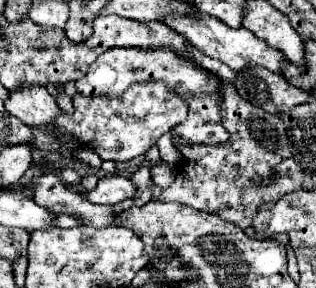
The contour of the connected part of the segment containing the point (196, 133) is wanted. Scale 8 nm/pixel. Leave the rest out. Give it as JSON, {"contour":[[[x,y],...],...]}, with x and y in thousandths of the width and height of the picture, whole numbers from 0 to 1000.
{"contour":[[[424,163],[342,170],[297,212],[291,233],[278,233],[278,253],[241,281],[241,309],[259,330],[373,337],[418,288],[456,288],[456,281],[519,281],[532,309],[551,309],[557,323],[570,323],[582,351],[595,358],[601,372],[595,406],[582,427],[544,448],[544,469],[563,469],[608,497],[639,497],[639,503],[703,503],[728,483],[722,455],[696,427],[690,281],[646,240],[620,233],[614,219],[570,205],[538,170],[487,170],[487,177],[456,177],[456,170],[424,170]]]}

